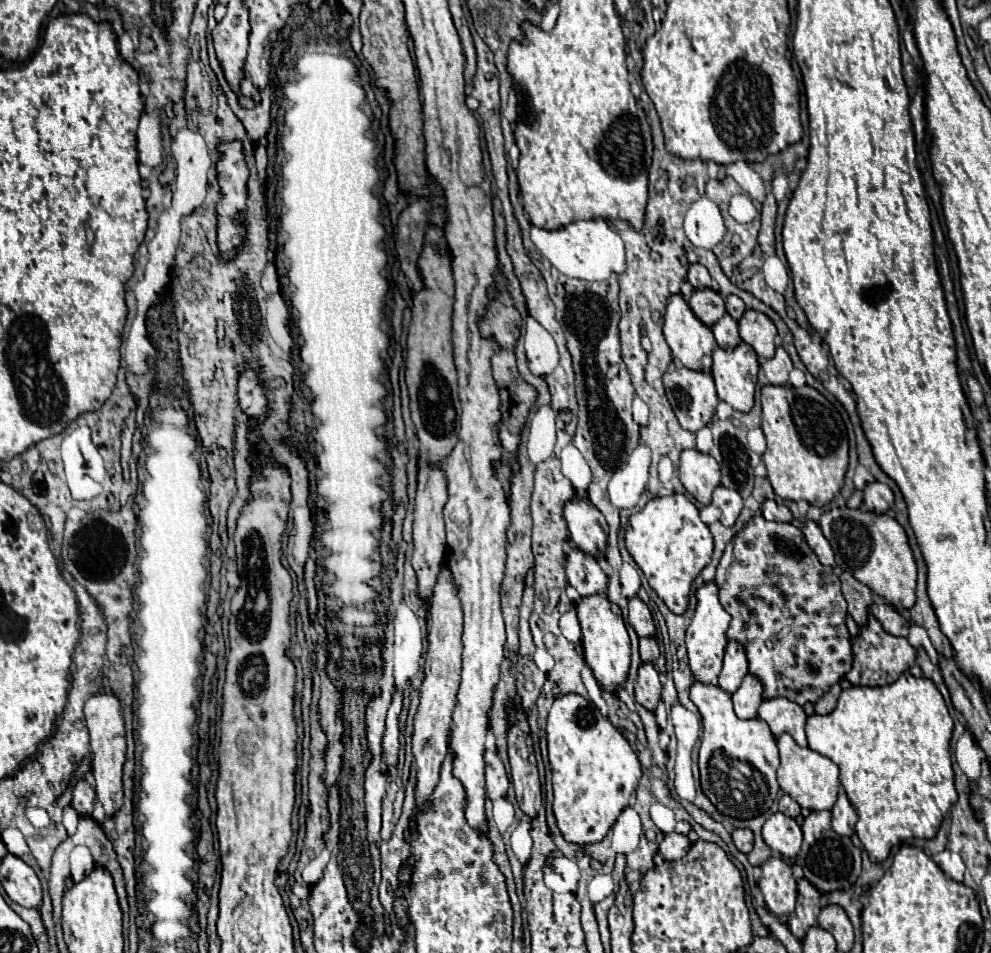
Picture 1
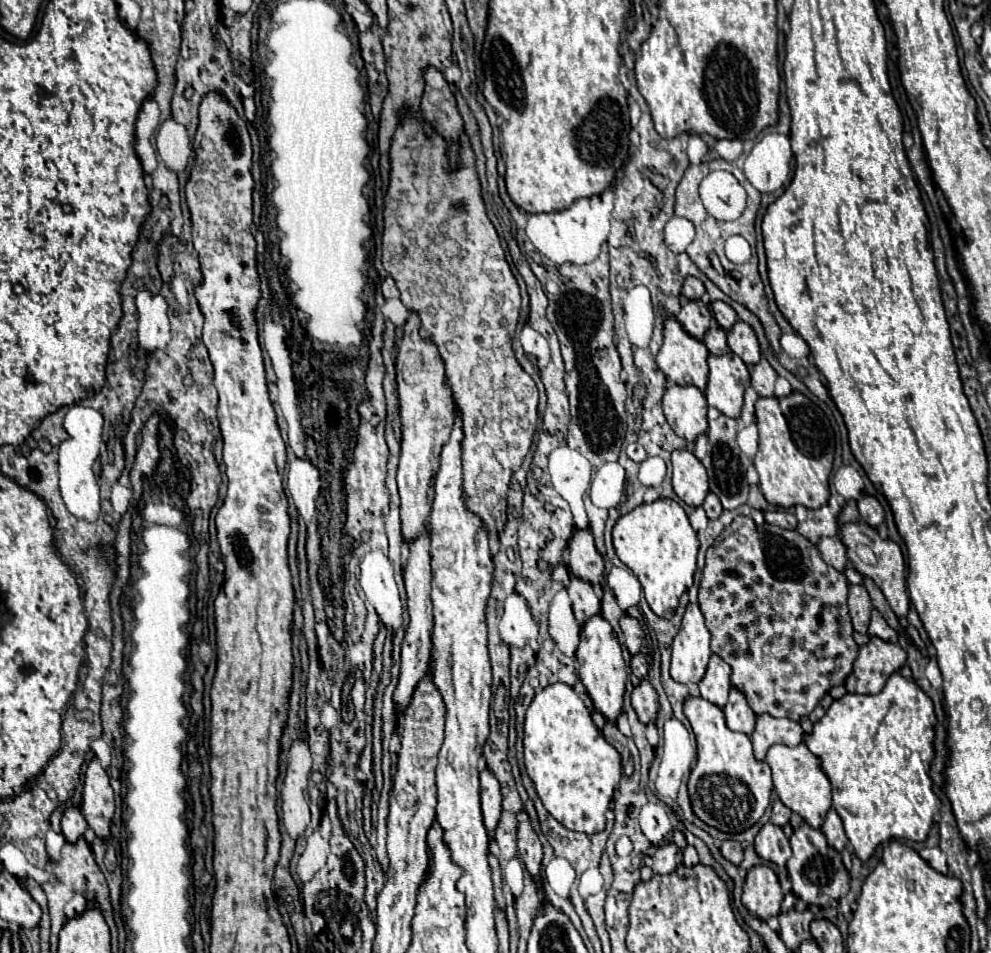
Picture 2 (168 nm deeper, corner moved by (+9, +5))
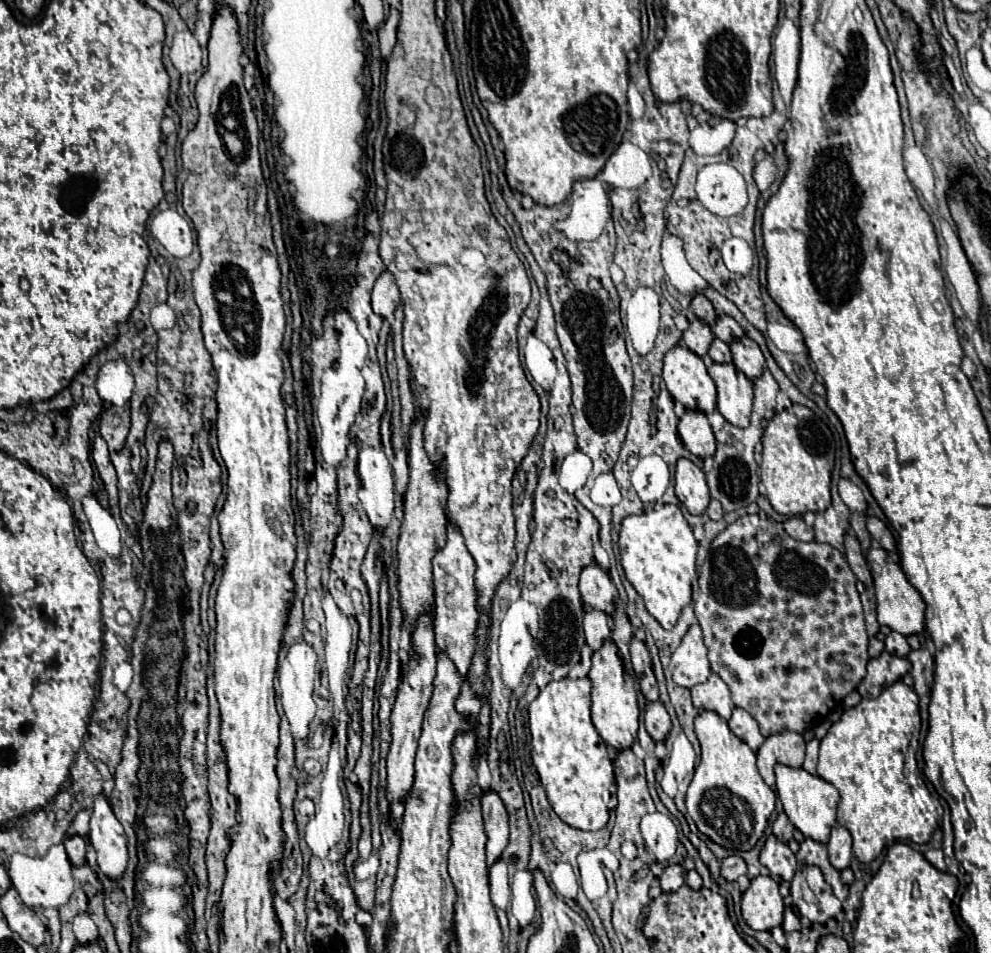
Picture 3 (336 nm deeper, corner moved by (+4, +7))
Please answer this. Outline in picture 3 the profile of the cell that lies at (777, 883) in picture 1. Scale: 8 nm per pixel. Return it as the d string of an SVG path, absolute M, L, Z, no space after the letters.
M763 875L751 879L749 889L743 893L741 911L751 929L771 931L775 925L781 925L785 905L779 893L779 883Z

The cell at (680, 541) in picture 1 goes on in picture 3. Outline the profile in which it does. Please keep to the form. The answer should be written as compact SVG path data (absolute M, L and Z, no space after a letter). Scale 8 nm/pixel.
M659 505L653 511L625 517L619 531L619 553L625 575L643 597L647 611L665 629L671 629L681 609L691 603L691 583L697 579L697 541L681 509L677 505Z

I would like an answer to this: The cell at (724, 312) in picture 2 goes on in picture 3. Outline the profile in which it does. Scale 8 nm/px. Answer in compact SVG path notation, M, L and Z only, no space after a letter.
M721 315L719 321L713 325L713 333L715 333L715 337L719 337L721 341L731 343L731 341L735 341L735 339L739 339L739 337L743 335L743 329L739 327L739 323L737 323L733 317Z

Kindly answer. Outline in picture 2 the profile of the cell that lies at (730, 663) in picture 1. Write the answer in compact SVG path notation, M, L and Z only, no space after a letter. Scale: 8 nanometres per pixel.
M718 655L710 657L706 675L698 683L698 689L700 689L700 697L704 697L706 701L718 707L726 705L730 691L730 667Z

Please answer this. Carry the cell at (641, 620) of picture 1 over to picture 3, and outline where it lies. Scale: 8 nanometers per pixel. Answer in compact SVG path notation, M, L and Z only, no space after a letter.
M637 637L631 639L631 645L629 645L629 651L631 651L631 661L633 661L633 669L637 675L641 675L645 671L645 667L651 665L651 655L647 651L647 645L643 641L639 641Z

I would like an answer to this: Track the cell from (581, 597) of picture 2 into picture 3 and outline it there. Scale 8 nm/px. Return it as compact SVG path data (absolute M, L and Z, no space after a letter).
M585 605L583 607L583 631L585 631L587 645L593 651L599 649L599 645L611 635L607 615L603 611L599 611L599 609L593 609L593 607Z

